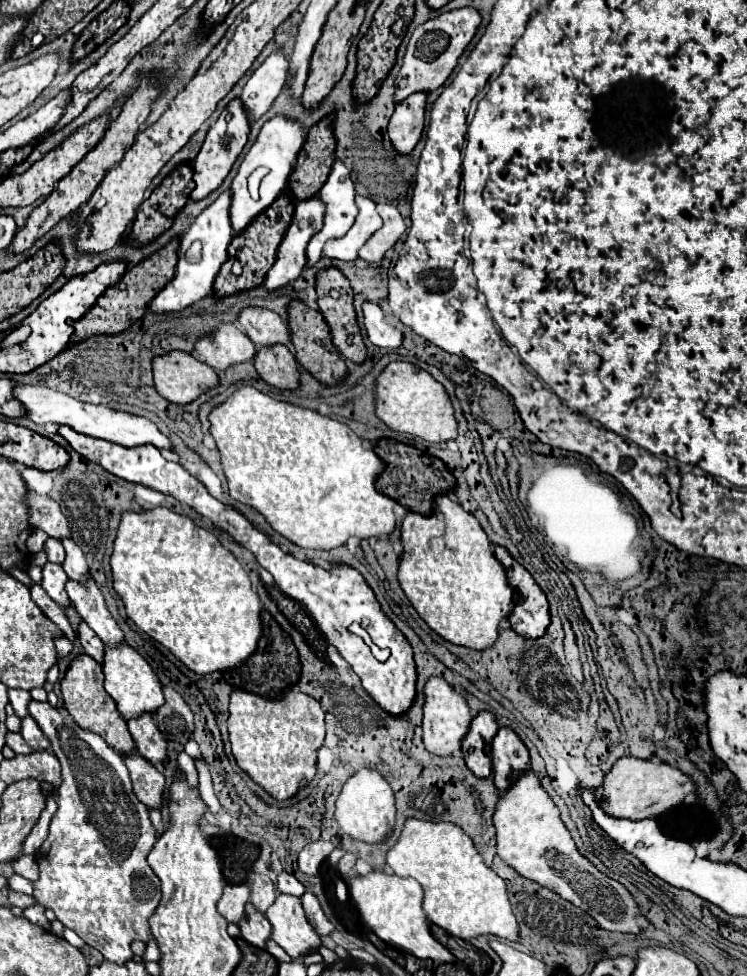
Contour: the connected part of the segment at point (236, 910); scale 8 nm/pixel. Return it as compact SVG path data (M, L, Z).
M226 885L218 901L218 913L222 913L228 923L240 923L244 919L244 905L250 899L248 885Z

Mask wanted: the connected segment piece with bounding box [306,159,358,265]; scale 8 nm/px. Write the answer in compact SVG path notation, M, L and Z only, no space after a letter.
M340 159L334 161L328 181L320 189L320 197L326 203L326 217L324 227L308 243L308 265L314 265L322 255L324 243L328 239L342 237L352 227L358 215L358 205L354 203L356 185L348 173L348 167Z

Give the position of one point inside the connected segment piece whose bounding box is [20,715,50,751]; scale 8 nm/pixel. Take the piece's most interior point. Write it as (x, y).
(30, 731)

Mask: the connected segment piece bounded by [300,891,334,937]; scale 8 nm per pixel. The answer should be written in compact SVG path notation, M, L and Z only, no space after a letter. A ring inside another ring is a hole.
M306 891L300 899L302 899L302 907L304 907L304 911L306 911L308 923L318 931L320 937L330 935L330 933L334 931L334 925L326 919L326 915L324 915L324 911L322 911L322 907L320 907L316 895L310 893L310 891Z

